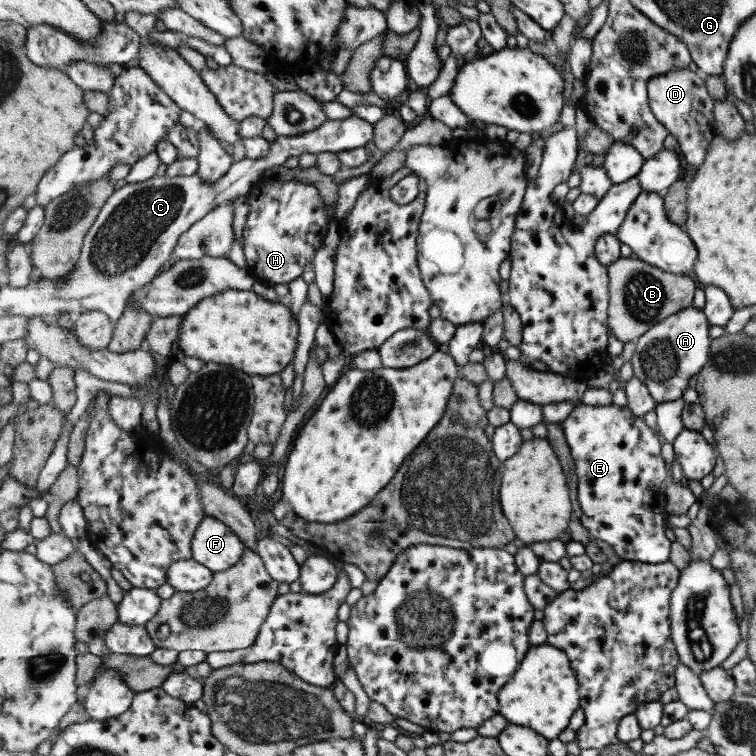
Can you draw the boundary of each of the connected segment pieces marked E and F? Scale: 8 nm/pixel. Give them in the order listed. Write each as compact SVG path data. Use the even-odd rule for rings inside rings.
M585 403L577 404L573 412L562 423L567 443L570 445L573 459L576 463L577 476L579 477L579 499L581 508L583 509L583 516L579 517L580 523L586 528L590 534L595 538L599 538L608 543L616 552L617 557L622 561L638 561L655 565L661 565L665 562L669 562L669 556L671 556L671 540L667 538L667 518L669 513L663 511L665 507L665 483L669 477L667 472L667 460L661 456L661 440L655 436L653 428L647 424L647 418L639 417L639 414L635 414L628 405L617 406L612 404L609 406L591 406Z
M206 516L195 533L192 551L194 560L217 573L238 565L247 546L225 522Z

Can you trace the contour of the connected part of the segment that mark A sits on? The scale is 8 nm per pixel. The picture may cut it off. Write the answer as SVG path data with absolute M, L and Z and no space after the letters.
M687 306L677 314L665 318L636 341L637 348L632 360L633 376L645 382L658 403L679 400L689 384L689 378L702 370L709 360L711 339L709 320L702 310Z

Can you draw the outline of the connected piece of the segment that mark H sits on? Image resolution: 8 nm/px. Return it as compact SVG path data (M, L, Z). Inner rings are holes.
M363 173L347 179L338 189L338 199L334 214L329 214L327 204L317 185L292 180L291 182L273 182L261 186L257 200L250 200L250 210L243 230L243 250L247 264L258 280L266 283L285 284L301 278L305 274L303 266L309 266L315 260L318 250L326 241L331 223L342 224L349 218L351 210L357 206L357 198L369 190L375 178L372 173Z

